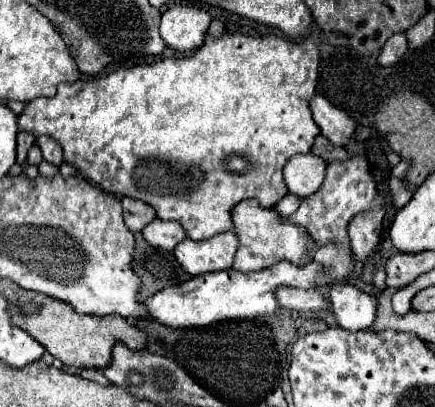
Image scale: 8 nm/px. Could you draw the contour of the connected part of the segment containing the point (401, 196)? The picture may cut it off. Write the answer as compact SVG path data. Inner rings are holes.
M397 177L389 179L389 193L391 193L393 207L397 207L397 209L405 207L411 201L411 197L413 197L413 191L401 179L397 179Z

